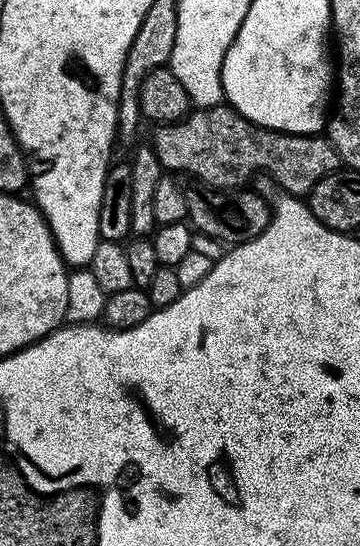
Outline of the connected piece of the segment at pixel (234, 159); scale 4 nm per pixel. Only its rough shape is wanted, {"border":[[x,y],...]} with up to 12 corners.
{"border":[[227,103],[157,124],[164,171],[214,189],[269,173],[306,195],[342,162],[327,136]]}

